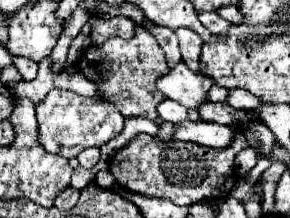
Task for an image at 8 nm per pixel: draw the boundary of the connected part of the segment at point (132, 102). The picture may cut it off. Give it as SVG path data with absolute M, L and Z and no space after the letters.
M136 25L132 39L112 37L100 47L88 47L78 61L78 67L98 85L98 97L112 101L124 117L146 117L158 121L156 103L164 101L164 95L156 89L154 83L160 73L168 71L168 63L162 47L144 25Z

